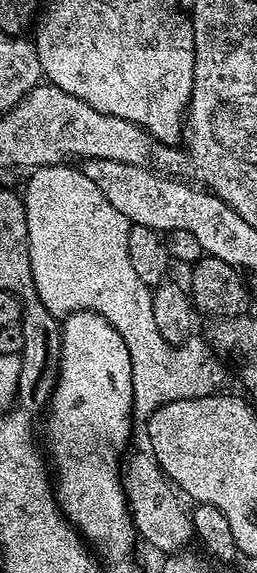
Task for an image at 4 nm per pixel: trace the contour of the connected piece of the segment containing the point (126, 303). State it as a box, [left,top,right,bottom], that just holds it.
[22,166,224,421]

